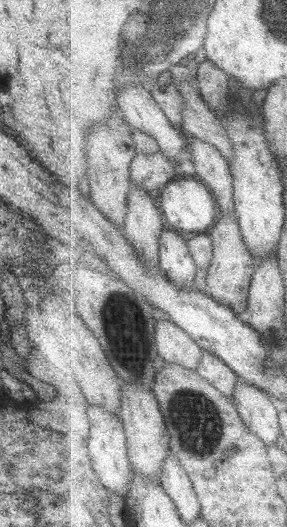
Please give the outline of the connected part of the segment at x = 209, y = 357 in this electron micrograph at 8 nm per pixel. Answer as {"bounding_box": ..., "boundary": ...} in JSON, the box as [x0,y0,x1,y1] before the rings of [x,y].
{"bounding_box":[198,351,240,401],"boundary":[[[205,351],[198,371],[221,392],[236,401],[235,393],[237,393],[240,374],[235,372],[225,360],[211,351]]]}

